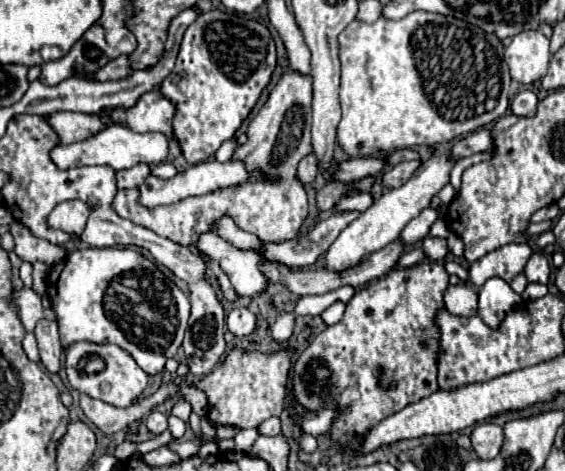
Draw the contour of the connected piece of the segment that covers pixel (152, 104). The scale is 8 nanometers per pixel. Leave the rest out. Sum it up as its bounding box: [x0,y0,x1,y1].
[99,85,177,139]

